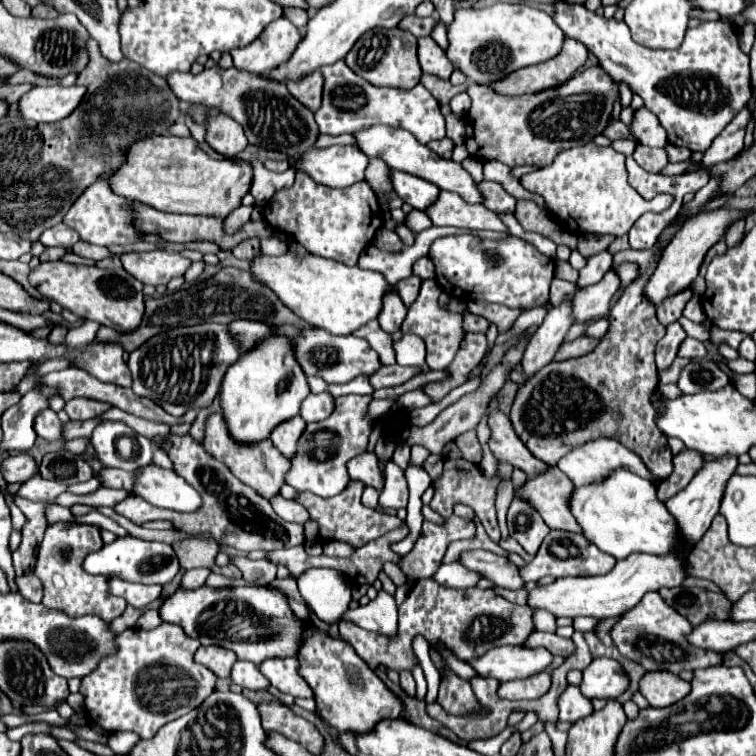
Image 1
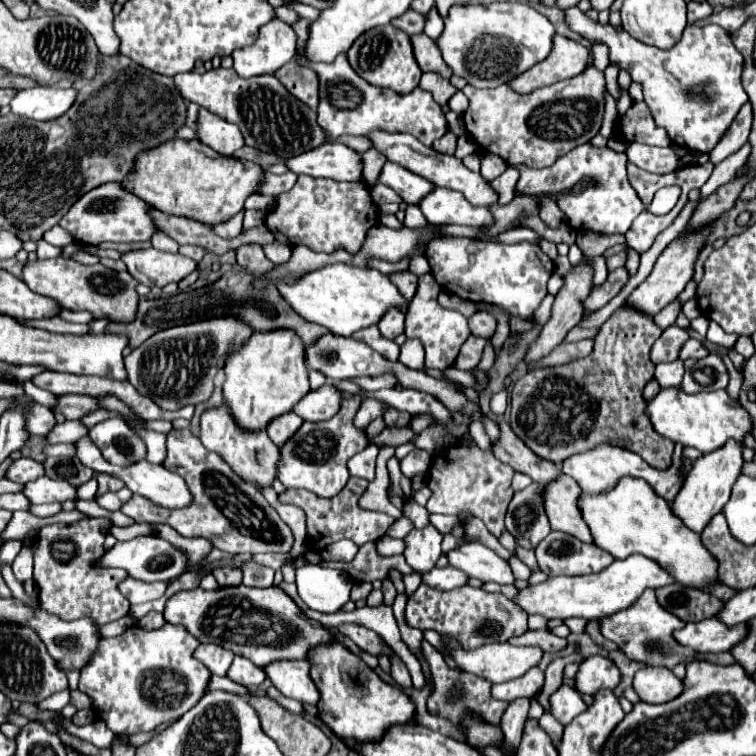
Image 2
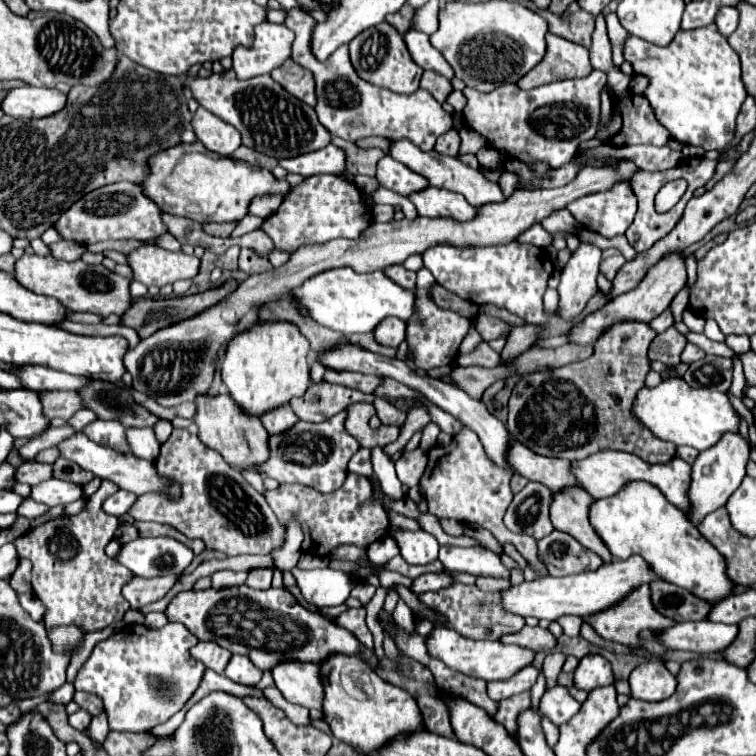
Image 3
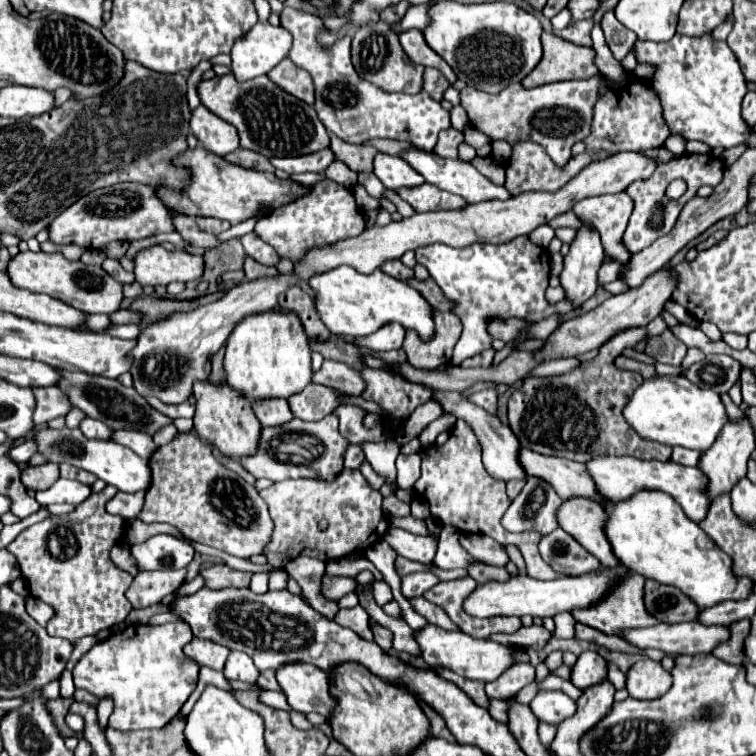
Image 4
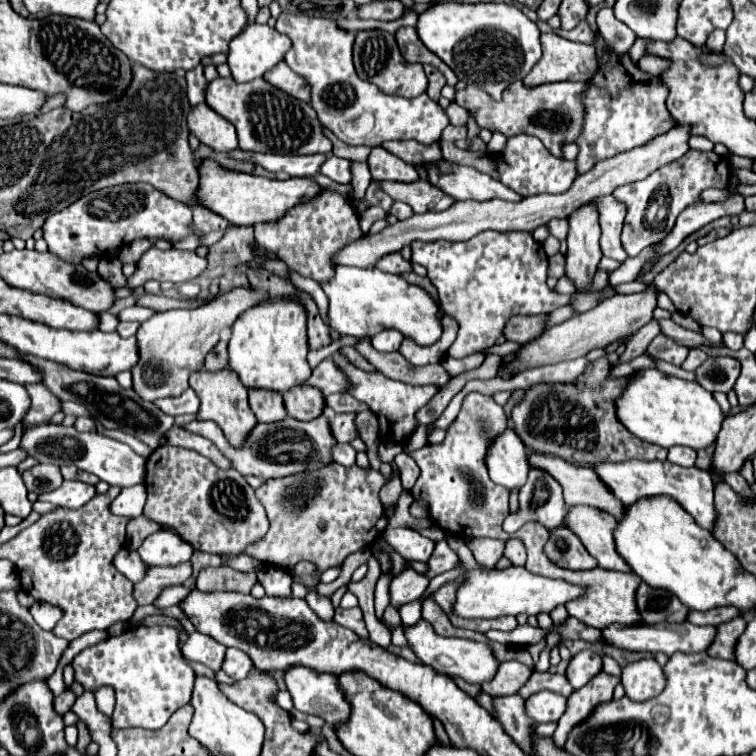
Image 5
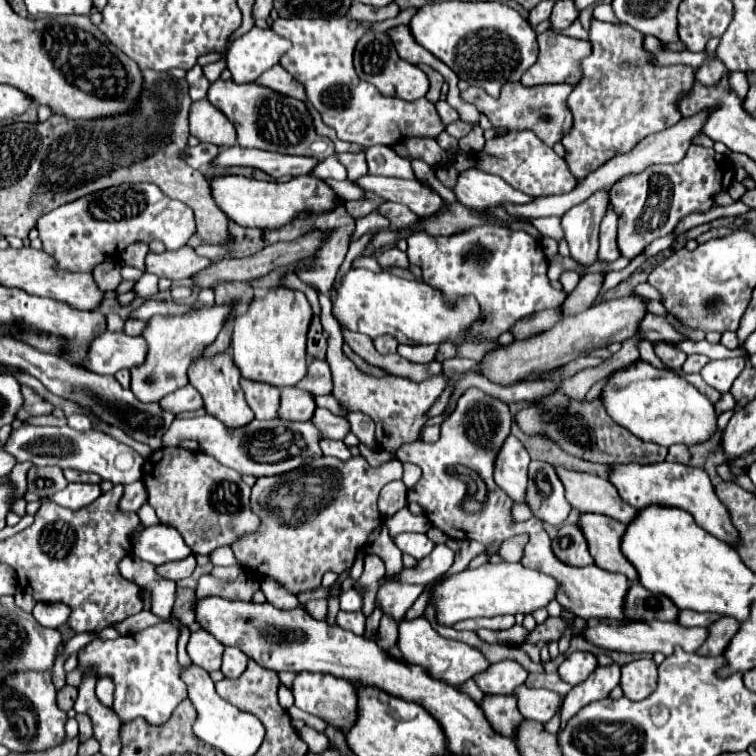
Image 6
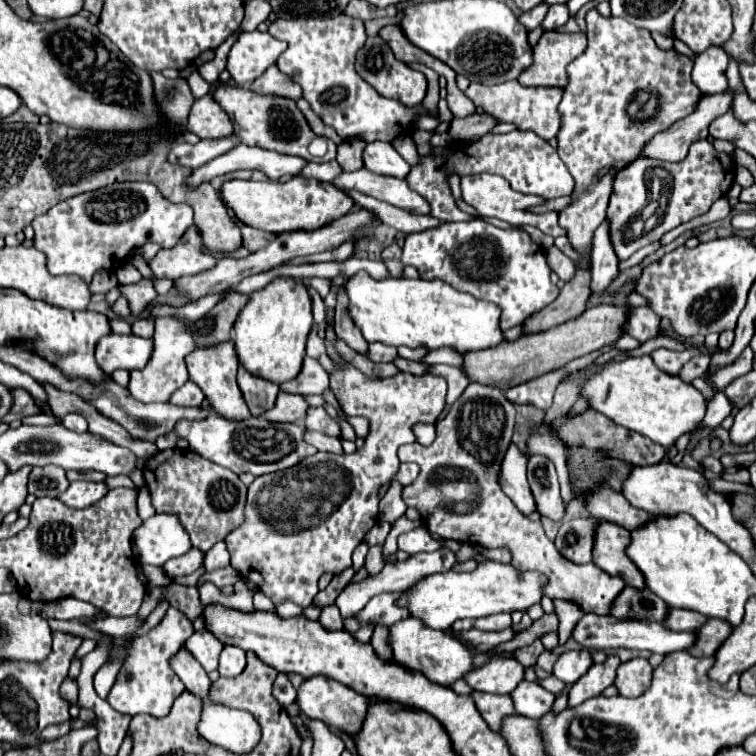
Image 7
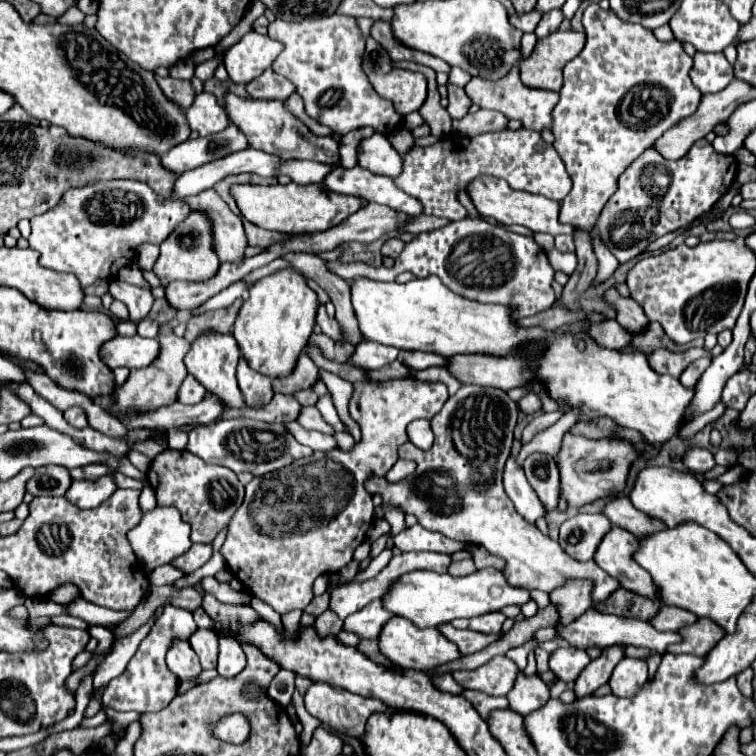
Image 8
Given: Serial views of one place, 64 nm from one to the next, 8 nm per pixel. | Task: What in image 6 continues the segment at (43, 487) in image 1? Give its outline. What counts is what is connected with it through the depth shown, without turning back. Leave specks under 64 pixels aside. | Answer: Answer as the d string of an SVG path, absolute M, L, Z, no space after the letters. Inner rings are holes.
M76 482L76 484L68 484L64 490L56 492L48 500L56 502L64 508L70 508L70 510L80 510L82 506L88 506L90 502L94 502L100 494L102 494L102 490L100 490L98 484Z

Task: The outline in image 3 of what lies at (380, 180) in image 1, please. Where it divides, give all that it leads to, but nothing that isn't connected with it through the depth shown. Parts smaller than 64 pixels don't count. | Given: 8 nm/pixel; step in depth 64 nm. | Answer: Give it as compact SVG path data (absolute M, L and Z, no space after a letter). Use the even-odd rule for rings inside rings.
M334 138L332 140L336 146L344 146L344 150L348 150L348 166L352 166L352 174L366 174L366 176L374 176L376 174L376 164L380 158L386 156L384 150L380 148L372 148L372 150L362 150L352 142L346 142L342 138Z

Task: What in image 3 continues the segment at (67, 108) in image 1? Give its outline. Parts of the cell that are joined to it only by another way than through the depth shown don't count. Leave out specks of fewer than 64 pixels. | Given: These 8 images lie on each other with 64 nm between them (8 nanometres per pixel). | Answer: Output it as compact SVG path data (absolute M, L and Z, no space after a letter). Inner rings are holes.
M22 86L8 90L2 110L14 118L48 118L66 106L68 94L58 88Z

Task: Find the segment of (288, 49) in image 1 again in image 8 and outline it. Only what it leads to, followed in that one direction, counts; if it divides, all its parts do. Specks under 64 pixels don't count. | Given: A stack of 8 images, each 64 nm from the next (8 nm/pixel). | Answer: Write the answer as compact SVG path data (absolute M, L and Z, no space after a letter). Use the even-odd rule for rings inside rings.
M254 30L244 34L234 46L226 50L224 56L224 66L230 74L230 80L236 84L248 84L272 66L282 48L284 44Z

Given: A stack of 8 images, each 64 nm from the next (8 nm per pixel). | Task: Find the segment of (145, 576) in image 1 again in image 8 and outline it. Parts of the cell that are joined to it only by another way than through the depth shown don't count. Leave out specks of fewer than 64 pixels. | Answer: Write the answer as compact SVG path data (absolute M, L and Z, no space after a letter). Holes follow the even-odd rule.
M154 508L152 512L144 514L142 522L128 532L128 542L130 542L138 562L148 570L168 564L170 560L188 552L192 546L190 526L180 518L180 512L176 508Z

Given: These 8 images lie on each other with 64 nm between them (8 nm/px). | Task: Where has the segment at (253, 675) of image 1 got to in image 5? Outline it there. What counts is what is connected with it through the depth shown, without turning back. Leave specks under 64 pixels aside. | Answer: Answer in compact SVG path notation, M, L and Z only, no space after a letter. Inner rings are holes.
M228 648L226 658L224 658L224 666L222 666L222 670L228 676L232 676L234 680L244 680L244 678L248 678L252 668L254 668L254 664L252 664L248 654L244 654L236 648Z

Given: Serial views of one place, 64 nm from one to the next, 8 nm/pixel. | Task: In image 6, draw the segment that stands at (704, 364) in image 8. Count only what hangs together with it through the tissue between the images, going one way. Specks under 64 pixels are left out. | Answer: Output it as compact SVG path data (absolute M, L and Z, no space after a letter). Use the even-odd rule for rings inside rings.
M690 354L690 356L686 358L686 362L684 362L682 370L684 370L686 374L700 372L700 370L702 370L702 366L704 366L706 362L708 362L708 358L706 358L706 356L702 356L702 354Z

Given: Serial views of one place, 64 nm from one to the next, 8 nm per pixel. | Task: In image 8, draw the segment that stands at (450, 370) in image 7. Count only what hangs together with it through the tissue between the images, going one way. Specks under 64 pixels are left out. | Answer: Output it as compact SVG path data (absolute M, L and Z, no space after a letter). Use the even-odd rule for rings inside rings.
M432 366L428 370L422 370L422 372L416 372L416 378L420 380L432 380L432 382L444 382L448 386L448 392L450 396L454 396L458 392L458 388L462 386L450 372L446 366Z

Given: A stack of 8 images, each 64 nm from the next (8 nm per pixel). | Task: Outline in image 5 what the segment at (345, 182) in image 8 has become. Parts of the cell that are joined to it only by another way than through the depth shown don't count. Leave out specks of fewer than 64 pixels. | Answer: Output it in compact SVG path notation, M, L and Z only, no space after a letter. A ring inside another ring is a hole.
M426 180L410 182L410 184L402 184L402 182L380 182L380 186L394 200L402 200L402 202L410 204L416 214L440 212L440 210L450 208L456 202L452 196L444 194L440 188L432 186Z

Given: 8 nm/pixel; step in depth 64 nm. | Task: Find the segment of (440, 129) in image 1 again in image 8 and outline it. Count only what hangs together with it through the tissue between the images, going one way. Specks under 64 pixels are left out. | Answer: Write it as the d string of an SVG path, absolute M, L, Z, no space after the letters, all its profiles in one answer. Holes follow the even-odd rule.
M332 14L318 18L304 18L301 22L274 20L268 26L268 36L284 42L282 54L274 60L272 68L296 84L298 94L304 98L306 112L320 124L330 126L340 136L358 130L362 126L374 128L374 132L388 132L398 120L394 104L380 98L362 74L360 60L364 54L362 32L356 18Z

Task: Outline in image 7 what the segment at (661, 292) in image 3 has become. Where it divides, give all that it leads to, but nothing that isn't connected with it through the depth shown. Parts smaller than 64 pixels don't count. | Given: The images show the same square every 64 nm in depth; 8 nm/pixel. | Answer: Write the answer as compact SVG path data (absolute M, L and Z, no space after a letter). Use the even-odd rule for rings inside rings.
M600 304L594 308L586 308L580 316L570 318L546 332L526 334L514 342L500 342L500 346L494 346L488 350L472 352L472 354L468 352L464 358L464 370L474 382L496 386L500 390L508 390L512 386L538 378L546 372L558 370L570 360L576 360L594 350L600 350L602 346L614 344L624 334L626 316L628 316L628 304L624 306Z

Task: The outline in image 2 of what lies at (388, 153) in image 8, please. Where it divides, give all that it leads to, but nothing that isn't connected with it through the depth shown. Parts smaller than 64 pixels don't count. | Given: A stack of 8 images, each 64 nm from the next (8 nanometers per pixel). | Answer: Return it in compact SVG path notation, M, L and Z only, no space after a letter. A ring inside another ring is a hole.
M386 162L382 168L380 182L390 186L406 204L420 204L424 196L428 196L434 188L420 188L420 176L396 166L394 162Z

